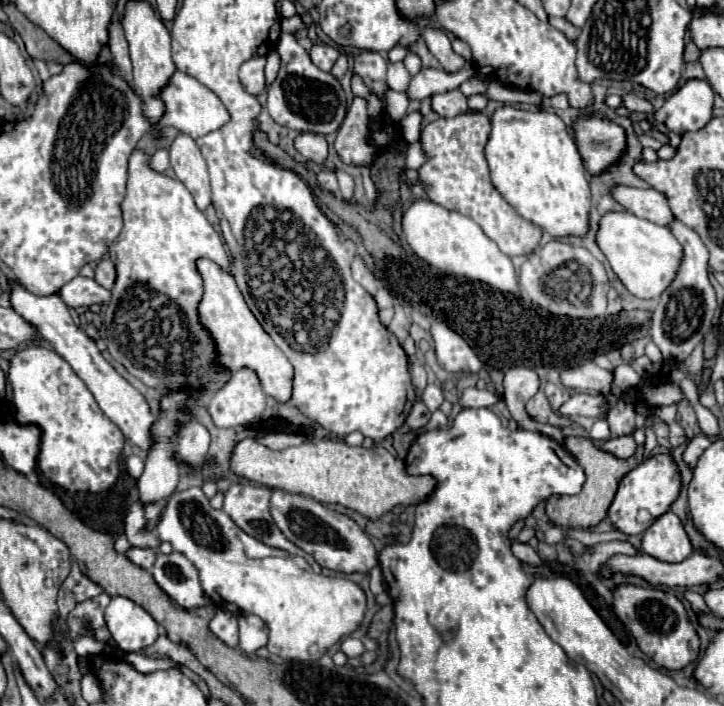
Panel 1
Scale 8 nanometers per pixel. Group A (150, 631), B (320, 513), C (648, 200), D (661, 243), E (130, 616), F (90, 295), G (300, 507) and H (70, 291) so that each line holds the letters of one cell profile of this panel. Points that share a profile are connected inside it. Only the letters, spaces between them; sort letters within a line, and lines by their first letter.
A E
B G
C
D
F H

